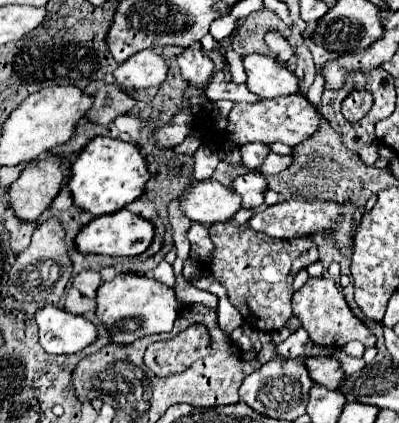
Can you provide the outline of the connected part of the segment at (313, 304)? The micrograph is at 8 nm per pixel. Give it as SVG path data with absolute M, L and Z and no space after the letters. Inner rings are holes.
M310 277L306 285L294 293L292 311L296 317L300 317L302 327L308 331L310 339L320 347L344 347L354 339L362 341L366 347L372 347L376 343L374 333L348 307L342 289L328 277Z

